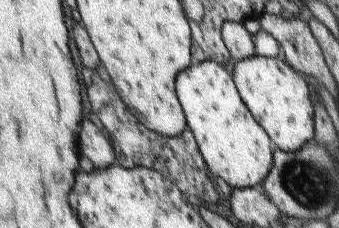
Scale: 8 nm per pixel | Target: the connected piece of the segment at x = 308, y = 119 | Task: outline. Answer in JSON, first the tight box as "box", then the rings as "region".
{"box":[233,54,314,152],"region":[[[254,54],[250,58],[239,60],[233,71],[241,97],[249,105],[250,112],[253,112],[262,128],[270,133],[276,147],[281,151],[294,152],[308,140],[312,140],[314,110],[310,104],[308,86],[296,74],[296,70],[292,70],[284,62],[284,57],[274,58]]]}

